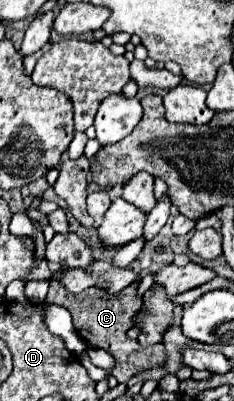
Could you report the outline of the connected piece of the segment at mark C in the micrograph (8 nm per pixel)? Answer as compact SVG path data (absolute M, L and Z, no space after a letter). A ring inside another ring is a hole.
M61 268L53 274L51 278L51 288L49 288L49 294L45 298L47 304L59 304L59 306L65 306L71 316L73 316L73 324L75 324L75 330L79 332L79 336L89 344L89 346L97 346L97 348L103 348L107 350L117 366L113 368L113 376L119 380L119 382L127 382L131 376L135 376L137 372L145 370L145 368L153 368L153 366L159 366L165 362L167 358L167 352L163 348L163 344L153 344L153 346L147 346L143 348L137 340L131 340L127 338L127 330L133 326L131 324L131 316L133 312L137 312L137 308L141 308L141 296L137 294L137 286L141 282L141 274L137 276L135 282L131 282L127 288L123 288L119 294L111 294L107 292L105 288L99 288L99 286L91 286L89 290L83 290L79 294L73 294L69 292L63 284L61 284L61 276L65 276L69 268Z

